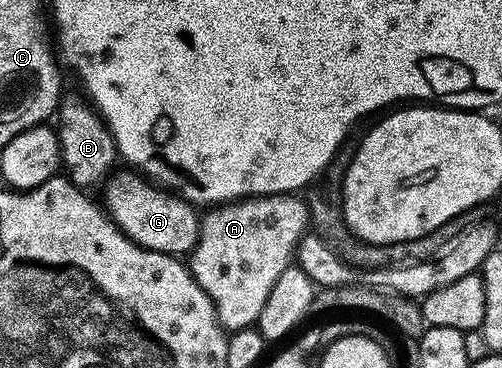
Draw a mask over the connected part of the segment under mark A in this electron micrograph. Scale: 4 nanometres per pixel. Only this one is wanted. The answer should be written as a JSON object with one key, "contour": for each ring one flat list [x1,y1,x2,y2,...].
{"contour":[[278,194,276,196,250,196,243,200,234,200,210,207,209,213,200,217,201,233,197,239,197,244,193,251,187,257,187,267,189,273,195,278,195,282,199,282,199,286,205,289,205,293,211,298,211,302,217,311,217,321,221,323,221,327,225,329,226,333,232,334,235,332,242,332,244,328,253,328,257,320,261,316,263,306,267,302,267,298,271,294,271,290,275,286,275,282,279,282,279,278,283,274,283,270,287,270,294,263,295,253,297,251,298,243,304,239,309,228,309,208,300,200,300,195,297,194]]}

